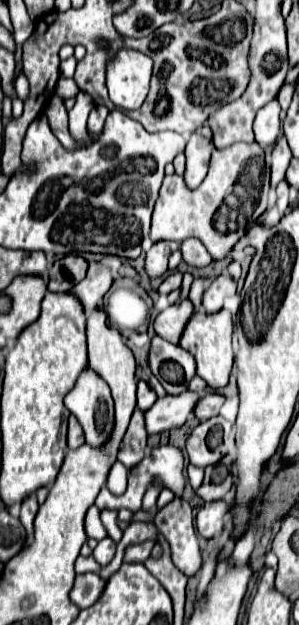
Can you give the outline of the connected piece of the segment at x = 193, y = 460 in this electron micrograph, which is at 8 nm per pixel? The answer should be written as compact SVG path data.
M214 418L214 420L208 420L208 422L200 422L192 434L188 436L186 440L186 454L188 454L188 460L190 464L198 466L198 468L206 468L210 464L218 464L222 460L222 450L216 452L216 450L210 450L206 446L206 436L210 432L210 426L218 424L220 418Z

